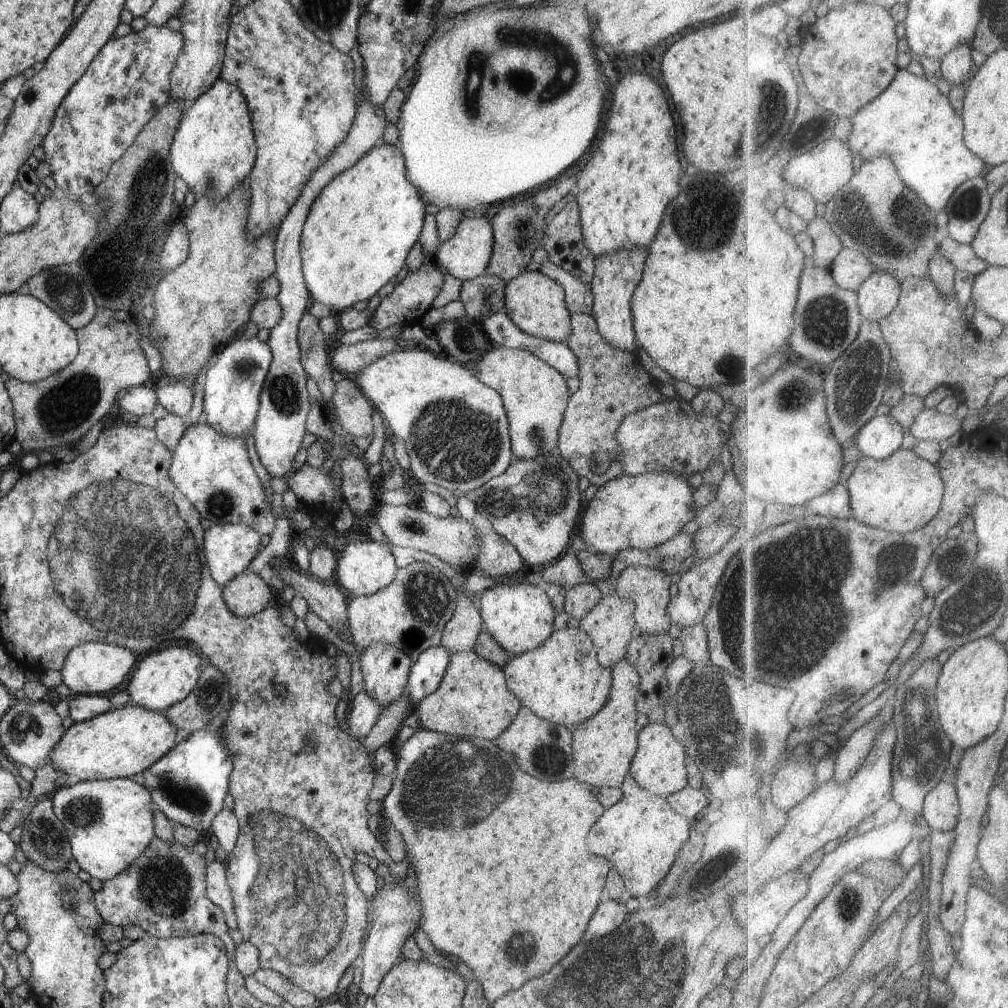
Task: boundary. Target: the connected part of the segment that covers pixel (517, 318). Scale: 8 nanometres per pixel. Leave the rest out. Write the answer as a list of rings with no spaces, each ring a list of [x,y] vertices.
[[[524,271],[505,284],[504,296],[504,310],[522,332],[561,343],[570,336],[571,314],[565,303],[565,292],[553,278],[540,271]]]

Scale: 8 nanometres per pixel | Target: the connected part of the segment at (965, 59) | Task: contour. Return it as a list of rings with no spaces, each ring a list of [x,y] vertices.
[[[972,43],[959,46],[942,60],[942,73],[951,86],[962,85],[972,78],[974,68],[974,46]]]

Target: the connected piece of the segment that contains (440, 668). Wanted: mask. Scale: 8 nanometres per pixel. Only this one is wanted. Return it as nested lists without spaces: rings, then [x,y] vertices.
[[[442,646],[427,648],[419,654],[406,685],[406,695],[412,702],[420,702],[440,686],[451,656]]]

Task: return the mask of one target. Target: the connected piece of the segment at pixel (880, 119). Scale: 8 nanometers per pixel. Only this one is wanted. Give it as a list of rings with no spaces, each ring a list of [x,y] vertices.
[[[900,69],[899,76],[890,88],[875,101],[869,102],[851,121],[853,131],[848,144],[852,150],[860,152],[866,162],[890,155],[899,166],[904,182],[916,190],[936,212],[946,211],[956,190],[968,179],[981,177],[984,168],[989,168],[987,162],[968,146],[965,118],[956,110],[951,97],[946,96],[940,86],[928,78],[917,76],[910,70]]]

